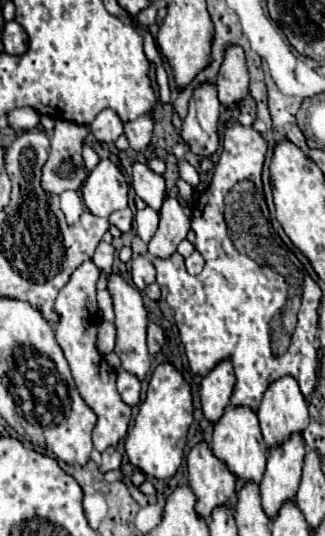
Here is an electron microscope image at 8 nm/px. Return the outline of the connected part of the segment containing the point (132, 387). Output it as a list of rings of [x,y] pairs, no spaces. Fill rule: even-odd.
[[[119,371],[117,375],[117,389],[121,393],[121,399],[127,405],[137,405],[139,403],[139,391],[141,391],[141,383],[137,379],[137,375],[129,373],[129,371]]]

